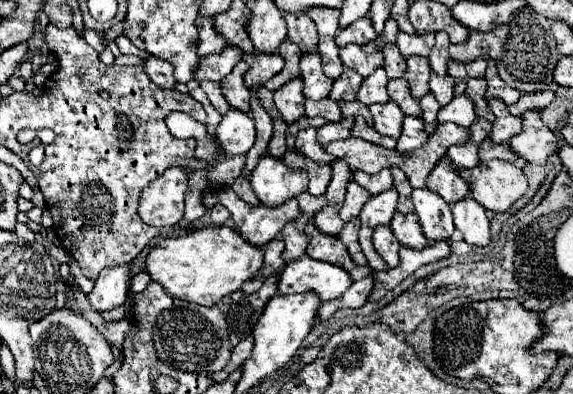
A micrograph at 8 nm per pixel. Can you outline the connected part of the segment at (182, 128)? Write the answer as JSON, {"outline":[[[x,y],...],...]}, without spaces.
{"outline":[[[174,111],[166,117],[166,125],[174,137],[194,137],[198,141],[198,147],[204,157],[210,155],[210,151],[214,149],[214,143],[210,141],[210,137],[206,133],[206,125],[194,121],[190,115]]]}

